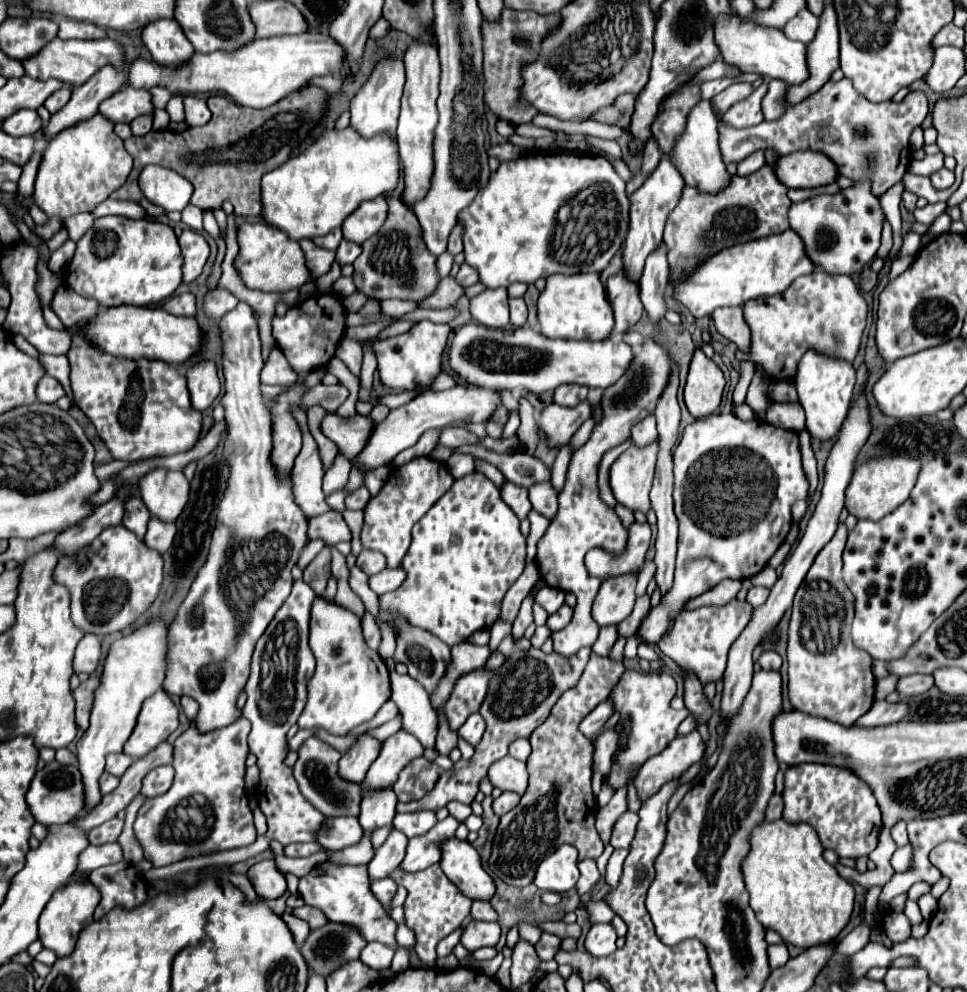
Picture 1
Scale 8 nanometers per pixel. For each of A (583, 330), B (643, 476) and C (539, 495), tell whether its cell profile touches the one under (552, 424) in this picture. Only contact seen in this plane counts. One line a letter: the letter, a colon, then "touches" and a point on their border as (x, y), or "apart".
A: apart
B: apart
C: apart

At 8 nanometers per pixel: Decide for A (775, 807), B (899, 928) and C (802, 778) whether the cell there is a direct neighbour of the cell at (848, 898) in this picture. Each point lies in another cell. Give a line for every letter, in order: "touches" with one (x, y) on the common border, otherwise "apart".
A: touches (773, 820)
B: apart
C: touches (806, 824)

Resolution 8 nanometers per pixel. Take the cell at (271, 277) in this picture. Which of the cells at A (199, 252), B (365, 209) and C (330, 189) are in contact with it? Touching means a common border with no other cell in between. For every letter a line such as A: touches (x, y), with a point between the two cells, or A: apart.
A: apart
B: apart
C: touches (282, 230)

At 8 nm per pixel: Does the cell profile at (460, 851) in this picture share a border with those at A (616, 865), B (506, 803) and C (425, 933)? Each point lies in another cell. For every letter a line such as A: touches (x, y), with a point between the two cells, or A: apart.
A: apart
B: apart
C: touches (454, 883)

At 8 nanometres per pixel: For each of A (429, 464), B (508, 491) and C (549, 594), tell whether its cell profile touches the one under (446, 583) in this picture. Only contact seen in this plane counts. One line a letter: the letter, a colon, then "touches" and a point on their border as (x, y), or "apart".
A: touches (421, 518)
B: touches (508, 505)
C: apart

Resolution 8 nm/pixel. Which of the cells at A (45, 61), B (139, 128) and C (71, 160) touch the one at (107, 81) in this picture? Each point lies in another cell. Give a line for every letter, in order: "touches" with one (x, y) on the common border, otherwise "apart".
A: touches (96, 73)
B: apart
C: touches (71, 127)

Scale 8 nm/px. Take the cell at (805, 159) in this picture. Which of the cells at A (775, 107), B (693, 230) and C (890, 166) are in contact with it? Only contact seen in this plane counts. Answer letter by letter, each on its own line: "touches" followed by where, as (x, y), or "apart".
A: apart
B: touches (778, 178)
C: touches (815, 151)

